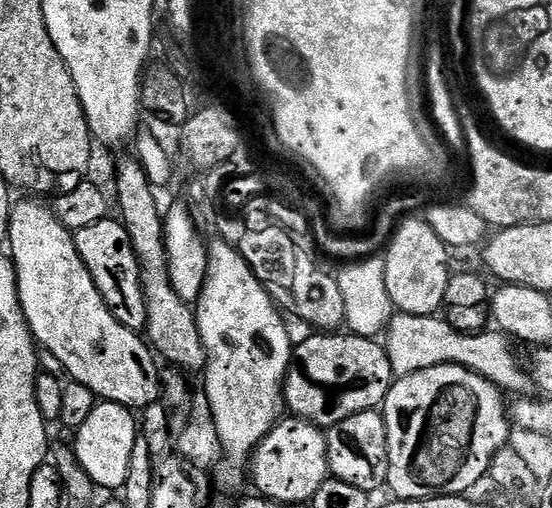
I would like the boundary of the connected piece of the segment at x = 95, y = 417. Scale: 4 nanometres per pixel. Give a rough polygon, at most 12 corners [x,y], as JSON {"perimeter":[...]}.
{"perimeter":[[100,401],[74,431],[96,487],[122,491],[136,415]]}

